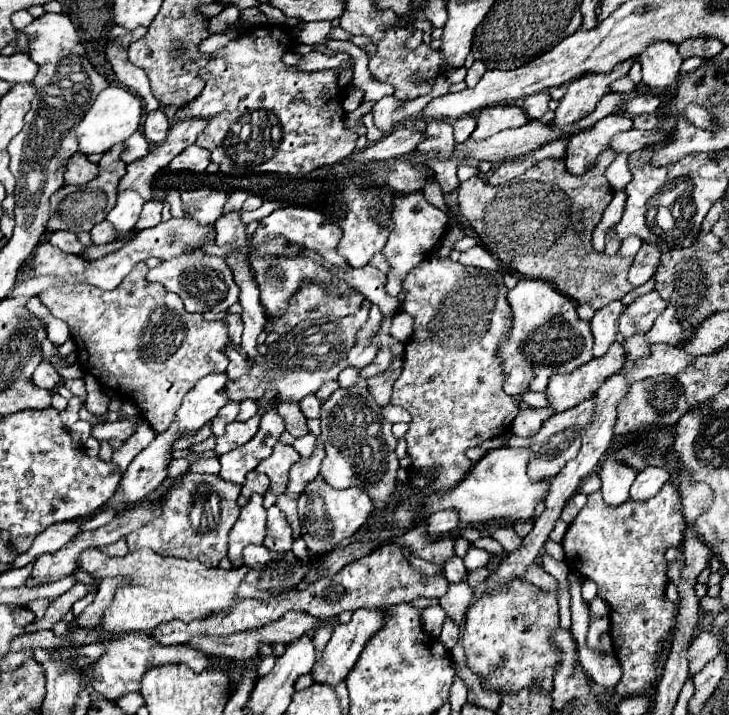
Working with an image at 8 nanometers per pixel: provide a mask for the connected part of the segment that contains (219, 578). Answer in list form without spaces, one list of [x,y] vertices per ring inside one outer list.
[[[97,548],[87,550],[79,558],[79,568],[89,572],[95,580],[103,580],[107,576],[129,576],[131,584],[117,588],[111,608],[105,612],[101,620],[101,628],[107,632],[123,634],[123,632],[151,632],[161,622],[181,620],[193,622],[203,620],[205,616],[225,614],[233,604],[237,604],[237,588],[247,576],[249,568],[205,568],[205,564],[197,560],[181,560],[181,558],[165,558],[155,554],[153,550],[137,550],[129,552],[123,558],[109,556]]]

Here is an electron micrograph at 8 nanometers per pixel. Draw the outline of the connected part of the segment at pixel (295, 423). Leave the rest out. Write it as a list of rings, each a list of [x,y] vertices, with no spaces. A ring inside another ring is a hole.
[[[289,400],[279,402],[277,404],[277,412],[285,418],[285,428],[295,438],[305,436],[309,432],[307,424],[305,424],[305,416],[303,416],[303,412],[301,412],[301,408],[299,408],[297,402],[289,402]]]

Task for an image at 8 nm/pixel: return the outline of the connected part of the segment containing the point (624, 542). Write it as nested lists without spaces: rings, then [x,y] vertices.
[[[667,482],[657,496],[645,500],[645,502],[625,502],[617,508],[611,508],[603,502],[601,492],[593,492],[587,496],[587,504],[577,514],[577,518],[569,524],[569,530],[563,538],[563,550],[565,550],[565,562],[571,572],[579,574],[581,578],[593,580],[597,584],[597,594],[601,600],[605,600],[611,608],[611,640],[613,640],[613,652],[621,664],[623,676],[615,688],[615,692],[621,698],[627,696],[641,696],[653,692],[655,682],[661,676],[661,656],[663,656],[663,644],[673,638],[675,624],[677,624],[677,612],[679,604],[669,602],[665,598],[665,586],[669,584],[667,578],[667,558],[665,550],[671,546],[681,546],[685,536],[685,518],[681,514],[681,500],[677,488]]]

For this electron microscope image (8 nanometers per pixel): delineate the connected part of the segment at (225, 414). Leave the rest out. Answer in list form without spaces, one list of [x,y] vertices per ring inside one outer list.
[[[229,402],[229,404],[225,404],[225,406],[219,410],[217,418],[213,418],[211,432],[213,432],[215,436],[221,436],[221,434],[225,432],[225,426],[227,426],[229,422],[233,422],[233,420],[237,418],[237,414],[239,414],[239,402]]]

